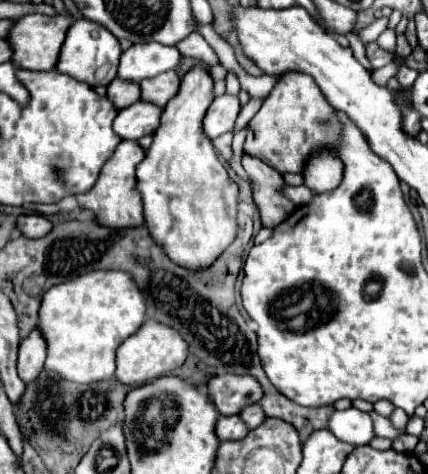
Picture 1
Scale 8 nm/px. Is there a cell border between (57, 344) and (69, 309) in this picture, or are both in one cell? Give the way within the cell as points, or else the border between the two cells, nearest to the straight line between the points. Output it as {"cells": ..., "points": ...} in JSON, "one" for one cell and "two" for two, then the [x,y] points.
{"cells":"one","points":[[65,327]]}

